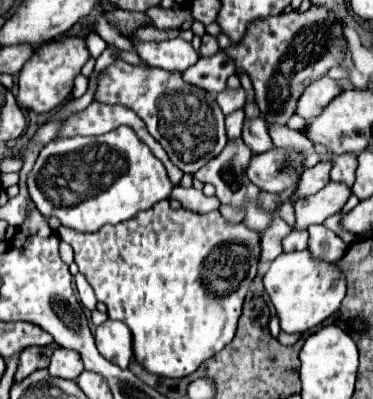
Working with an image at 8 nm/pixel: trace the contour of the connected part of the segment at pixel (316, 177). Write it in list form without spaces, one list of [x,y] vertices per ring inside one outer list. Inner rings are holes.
[[[332,160],[320,162],[320,164],[316,164],[314,168],[304,170],[304,174],[302,174],[302,178],[300,178],[300,184],[298,184],[298,188],[294,190],[290,202],[294,204],[298,198],[312,196],[312,194],[316,194],[320,188],[324,188],[324,186],[328,184],[328,180],[330,180],[330,176],[328,176],[328,174],[330,174],[330,168],[332,168]]]

